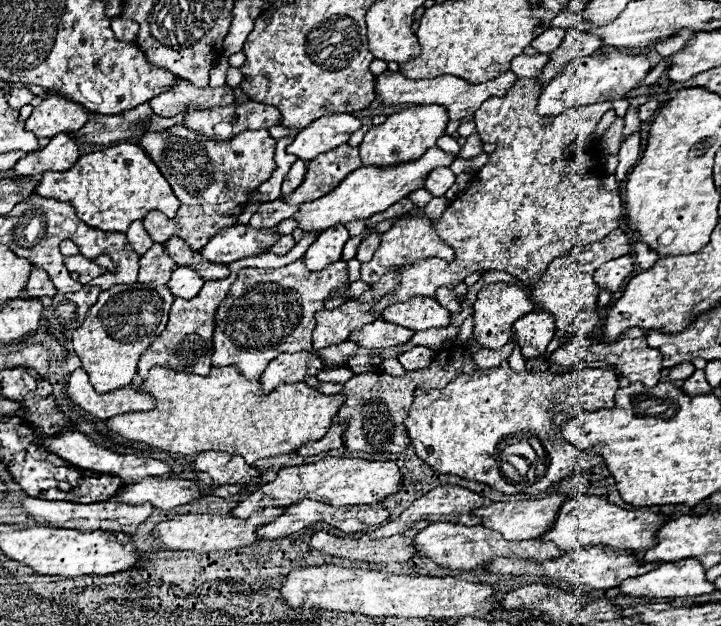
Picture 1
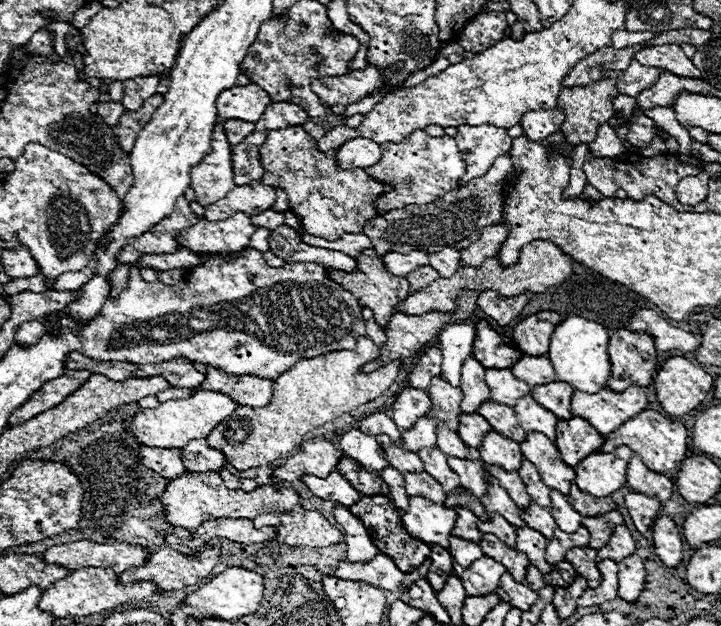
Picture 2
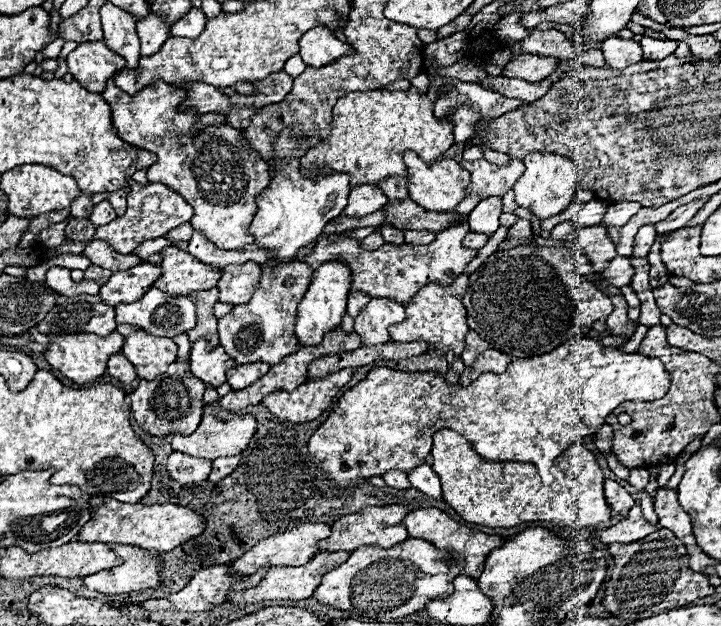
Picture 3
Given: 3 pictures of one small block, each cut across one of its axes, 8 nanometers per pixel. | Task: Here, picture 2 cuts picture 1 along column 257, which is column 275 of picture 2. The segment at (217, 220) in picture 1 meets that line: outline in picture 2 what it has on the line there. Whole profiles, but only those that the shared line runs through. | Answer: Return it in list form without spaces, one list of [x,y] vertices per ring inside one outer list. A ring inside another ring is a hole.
[[[302,126],[270,130],[260,146],[260,162],[264,166],[262,182],[272,188],[282,188],[288,194],[290,210],[302,220],[308,234],[326,240],[338,240],[342,234],[364,230],[366,220],[378,216],[374,200],[392,188],[366,174],[366,170],[344,170],[336,162],[338,148],[320,152],[316,140]]]

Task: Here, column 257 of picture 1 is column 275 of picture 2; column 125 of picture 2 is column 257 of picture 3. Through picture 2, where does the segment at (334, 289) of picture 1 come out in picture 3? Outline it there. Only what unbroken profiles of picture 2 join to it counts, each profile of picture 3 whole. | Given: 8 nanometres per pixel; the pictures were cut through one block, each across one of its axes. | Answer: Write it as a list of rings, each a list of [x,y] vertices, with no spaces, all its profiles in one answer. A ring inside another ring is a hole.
[[[288,262],[288,264],[262,264],[262,286],[248,304],[234,306],[230,314],[218,320],[220,344],[226,354],[236,360],[236,364],[252,364],[252,362],[268,362],[270,366],[278,364],[284,356],[294,354],[298,350],[298,340],[294,336],[296,324],[296,308],[304,298],[306,288],[310,286],[310,268],[304,262]]]

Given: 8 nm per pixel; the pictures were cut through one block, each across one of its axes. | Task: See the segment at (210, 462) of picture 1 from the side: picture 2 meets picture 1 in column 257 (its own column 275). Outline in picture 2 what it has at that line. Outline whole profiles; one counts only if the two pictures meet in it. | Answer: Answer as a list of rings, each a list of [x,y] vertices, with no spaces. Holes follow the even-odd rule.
[[[312,438],[300,446],[300,452],[288,458],[282,466],[274,468],[272,476],[292,482],[304,474],[326,478],[338,464],[342,450],[336,450],[332,442],[324,438]]]

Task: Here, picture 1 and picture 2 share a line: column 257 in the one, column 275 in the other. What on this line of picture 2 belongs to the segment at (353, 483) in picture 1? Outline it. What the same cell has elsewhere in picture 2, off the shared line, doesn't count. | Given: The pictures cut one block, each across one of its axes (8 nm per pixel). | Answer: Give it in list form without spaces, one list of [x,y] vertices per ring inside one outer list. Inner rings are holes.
[[[206,472],[206,474],[182,474],[176,480],[170,480],[164,494],[160,496],[162,506],[166,508],[166,518],[172,526],[180,526],[186,530],[198,528],[202,520],[214,520],[218,516],[230,516],[230,518],[254,518],[258,514],[272,514],[272,512],[288,512],[298,506],[298,494],[292,488],[274,490],[272,486],[260,486],[252,492],[244,490],[230,490],[224,486],[224,480],[218,472]]]

